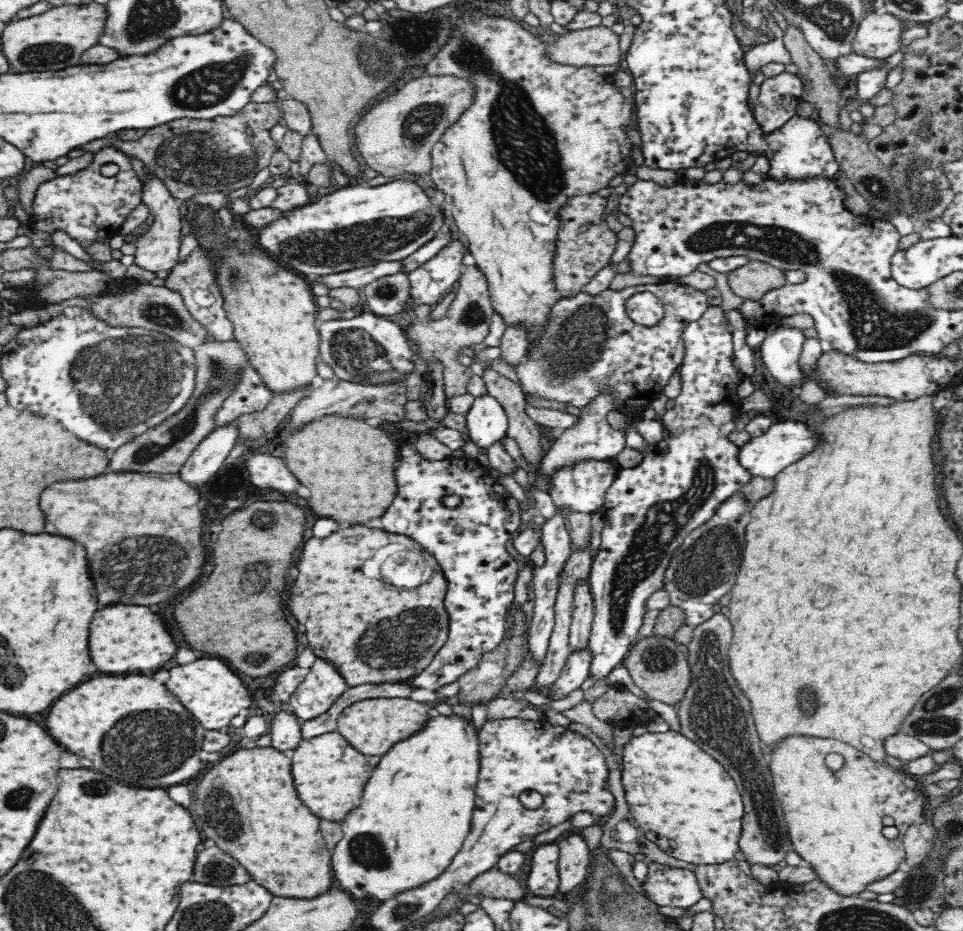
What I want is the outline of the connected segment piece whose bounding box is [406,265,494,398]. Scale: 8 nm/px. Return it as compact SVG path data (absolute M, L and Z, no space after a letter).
M478 265L464 266L459 284L459 289L444 318L439 321L430 321L428 315L432 309L431 305L418 304L414 306L416 319L406 329L407 335L418 344L418 350L424 356L424 360L430 362L435 358L444 365L447 398L467 394L467 385L473 373L470 367L463 366L456 361L456 354L466 346L480 344L485 340L494 312L486 275L481 272Z

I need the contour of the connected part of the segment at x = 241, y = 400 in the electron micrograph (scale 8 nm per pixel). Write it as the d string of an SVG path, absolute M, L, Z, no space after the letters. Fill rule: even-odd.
M248 367L241 376L242 382L236 386L236 392L228 397L215 416L217 426L228 424L244 414L262 411L274 398L274 393L262 381L258 371Z

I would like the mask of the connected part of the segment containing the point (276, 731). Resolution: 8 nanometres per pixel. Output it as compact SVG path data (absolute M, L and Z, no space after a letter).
M286 706L275 714L269 733L272 736L271 745L284 752L293 751L302 742L302 720Z

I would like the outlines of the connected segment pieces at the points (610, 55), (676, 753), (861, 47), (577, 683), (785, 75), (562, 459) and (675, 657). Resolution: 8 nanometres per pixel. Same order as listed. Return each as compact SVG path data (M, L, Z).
M604 25L594 28L567 32L558 38L558 42L550 43L548 55L556 62L565 62L572 66L617 66L620 35Z
M669 729L666 732L650 732L634 736L623 748L621 759L621 783L624 788L628 808L644 830L648 840L658 844L664 852L672 854L678 860L696 865L716 865L734 859L738 848L738 838L742 830L744 804L738 794L738 788L730 774L704 750L700 750L694 741L681 732Z
M869 11L860 21L852 44L854 53L868 58L888 59L902 51L902 32L915 24L885 11Z
M589 646L570 652L564 669L551 688L555 696L553 700L560 700L580 687L590 673L590 666L592 666L592 651Z
M784 71L766 77L759 86L758 104L753 107L753 113L762 130L768 134L784 126L796 114L805 84L798 74Z
M598 396L592 404L586 405L586 408L581 410L582 414L580 414L578 424L574 428L563 430L552 444L548 454L545 454L541 463L541 472L545 474L545 478L552 479L554 470L558 470L562 466L570 466L570 464L582 460L612 460L627 448L625 435L618 430L612 429L606 420L608 412L613 409L612 396Z
M640 637L625 656L622 666L631 674L634 684L641 688L652 700L660 700L675 706L690 686L691 669L687 657L681 652L671 637Z

